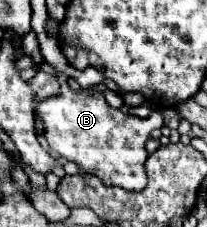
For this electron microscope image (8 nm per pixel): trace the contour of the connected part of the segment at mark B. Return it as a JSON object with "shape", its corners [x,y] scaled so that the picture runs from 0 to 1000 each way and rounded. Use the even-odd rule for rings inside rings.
{"shape":[[[295,326],[290,410],[266,436],[188,454],[179,507],[208,524],[237,648],[382,727],[401,762],[478,780],[517,824],[585,824],[604,841],[691,841],[710,815],[700,709],[720,692],[700,630],[720,586],[787,551],[768,489],[739,489],[710,524],[623,515],[614,498],[517,463],[498,410],[440,410],[440,392],[353,401],[319,326]]]}

